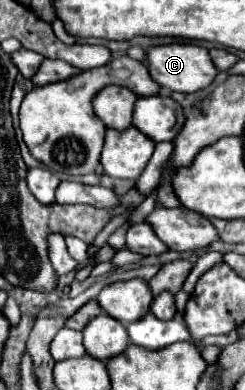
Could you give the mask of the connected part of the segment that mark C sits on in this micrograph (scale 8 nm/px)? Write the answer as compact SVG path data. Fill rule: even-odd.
M170 43L170 45L154 45L146 49L146 65L150 75L160 87L180 93L194 93L206 89L216 77L216 67L210 61L208 49L190 43Z

